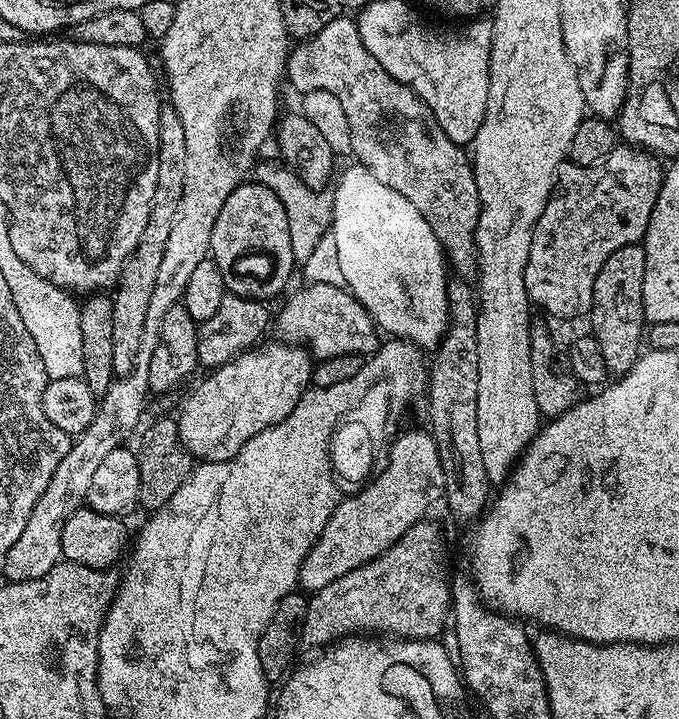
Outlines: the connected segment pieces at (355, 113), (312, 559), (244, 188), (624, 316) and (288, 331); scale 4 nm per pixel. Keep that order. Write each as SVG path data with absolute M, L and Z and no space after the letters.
M348 14L338 15L318 33L308 39L301 39L289 51L286 65L287 83L289 80L297 88L297 93L326 90L326 94L334 94L334 98L342 102L342 110L346 110L346 122L350 126L351 155L362 166L366 166L366 170L370 170L370 174L374 174L378 182L386 182L390 190L398 190L398 194L407 198L418 209L418 214L422 214L422 218L430 222L430 226L436 231L436 237L444 246L454 272L456 267L457 277L475 277L478 272L476 227L480 199L469 153L461 145L446 138L442 126L438 126L428 107L412 93L412 89L386 74L386 70L382 70L378 58L374 58L374 54L370 54L370 50L362 46L355 19L346 15Z
M428 430L403 432L401 431L393 439L387 449L388 465L385 466L384 473L377 480L375 477L359 490L345 496L343 502L334 510L334 514L330 514L322 534L318 534L310 554L306 554L300 567L298 584L305 593L311 594L322 590L322 586L330 586L330 582L334 582L334 578L342 578L342 574L378 558L391 544L400 541L402 534L406 534L406 530L410 530L410 526L414 526L418 521L425 519L431 513L428 511L436 503L441 503L444 494L444 471L442 470L436 439Z
M247 180L235 188L234 192L226 198L218 219L214 226L232 226L234 222L248 222L248 226L268 226L268 246L272 246L272 270L265 280L252 278L236 278L231 281L230 288L235 295L252 296L253 299L270 300L270 297L279 294L280 290L287 284L293 268L296 268L296 260L292 251L290 241L290 229L286 210L275 192L255 180Z
M639 244L622 246L606 258L594 280L594 298L591 300L591 335L602 350L602 356L611 375L624 375L636 364L644 342L646 321L642 302L642 282L645 274L645 248Z
M305 283L284 305L280 313L275 313L274 328L280 331L279 339L285 344L298 344L308 349L316 360L338 358L342 354L354 354L365 358L372 355L382 343L381 333L378 331L372 316L352 297L347 287L328 284Z

